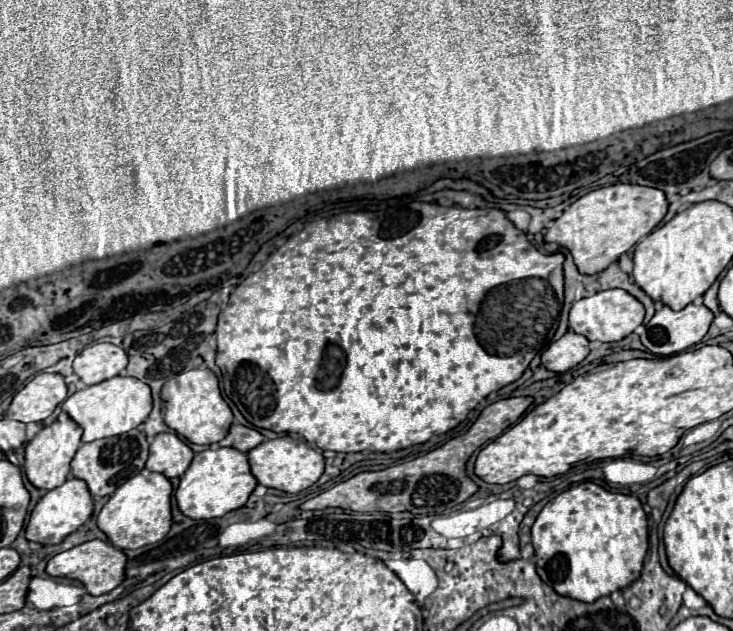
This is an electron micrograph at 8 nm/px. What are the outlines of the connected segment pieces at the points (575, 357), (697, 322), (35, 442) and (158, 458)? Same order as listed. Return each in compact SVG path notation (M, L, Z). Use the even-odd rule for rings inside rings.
M572 328L560 338L556 340L544 354L542 354L542 364L552 370L552 372L568 372L574 366L578 366L590 352L590 342L576 334Z
M688 304L678 312L674 312L670 306L662 306L660 310L656 310L652 320L644 326L644 334L640 334L640 340L652 354L672 356L698 344L706 336L712 320L714 320L714 314L704 304Z
M60 416L52 424L44 426L26 446L26 462L24 462L26 478L40 490L52 490L64 484L70 474L70 460L74 458L74 452L82 444L80 436L82 436L82 428L68 416Z
M164 432L156 434L154 442L150 444L150 456L146 468L152 472L160 472L166 478L178 478L186 472L192 458L194 452L186 442L182 442L172 432Z

